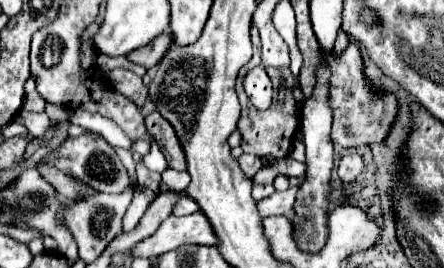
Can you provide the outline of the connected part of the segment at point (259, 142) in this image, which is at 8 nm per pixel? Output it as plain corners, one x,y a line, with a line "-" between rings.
252,26
252,44
254,44
254,56
252,56
252,60
244,66
244,70
242,70
242,74
240,74
240,80
236,82
236,92
238,92
238,98
240,98
242,110
244,110
246,118
248,118
248,122
250,122
250,130
240,130
242,136
244,136
244,138
242,138
242,150
244,150
246,154
254,154
254,156
274,154
276,158
284,158
284,156
288,156
288,152
290,152
290,148
292,148
294,134
296,134
296,128
298,128
298,124
300,124
300,106
298,106
296,100
290,96
290,90
284,92
286,100
284,100
282,104
278,104
278,100
276,100
276,96
274,96
274,102
272,102
272,106
270,106
268,110
256,110
256,108
250,104
246,92
242,90
242,78
244,78
244,74
246,74
250,68
254,68
254,66
260,64
260,36
258,36
258,28
256,28
256,26

